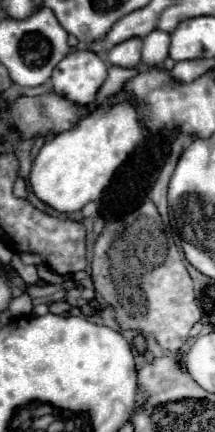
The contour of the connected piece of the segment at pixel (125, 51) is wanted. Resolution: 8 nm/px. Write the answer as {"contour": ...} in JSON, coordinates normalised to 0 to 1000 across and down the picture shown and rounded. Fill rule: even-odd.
{"contour":[[[605,88],[567,102],[540,102],[493,139],[530,153],[567,153],[567,157],[633,157],[651,144],[651,116],[660,116],[660,88]]]}

